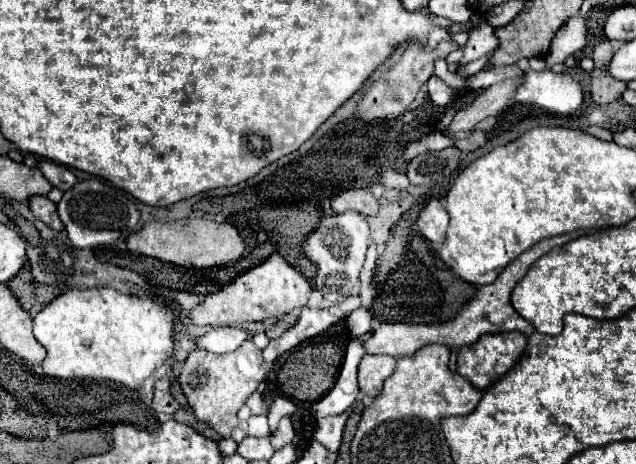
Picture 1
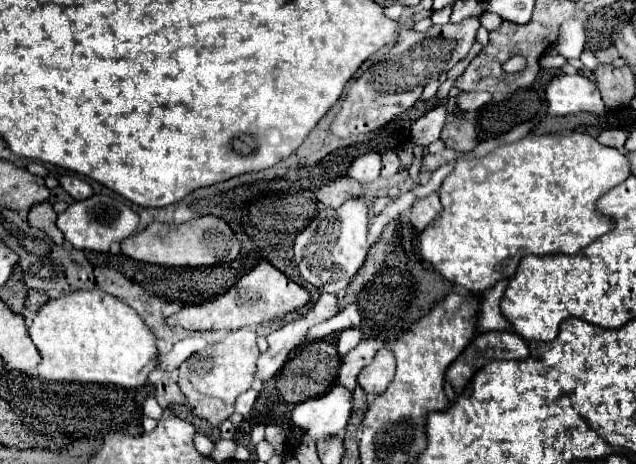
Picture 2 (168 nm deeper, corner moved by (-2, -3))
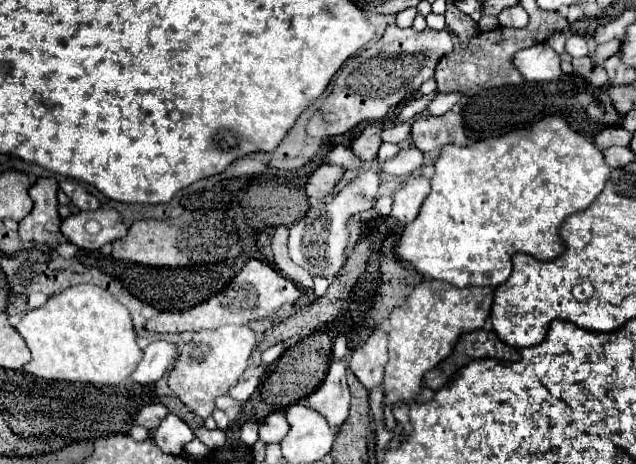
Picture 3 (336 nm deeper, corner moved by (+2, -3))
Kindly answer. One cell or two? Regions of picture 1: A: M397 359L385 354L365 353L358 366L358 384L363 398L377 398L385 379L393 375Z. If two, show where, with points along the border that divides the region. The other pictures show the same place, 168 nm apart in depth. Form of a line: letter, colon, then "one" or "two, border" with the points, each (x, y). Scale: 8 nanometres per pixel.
A: one

